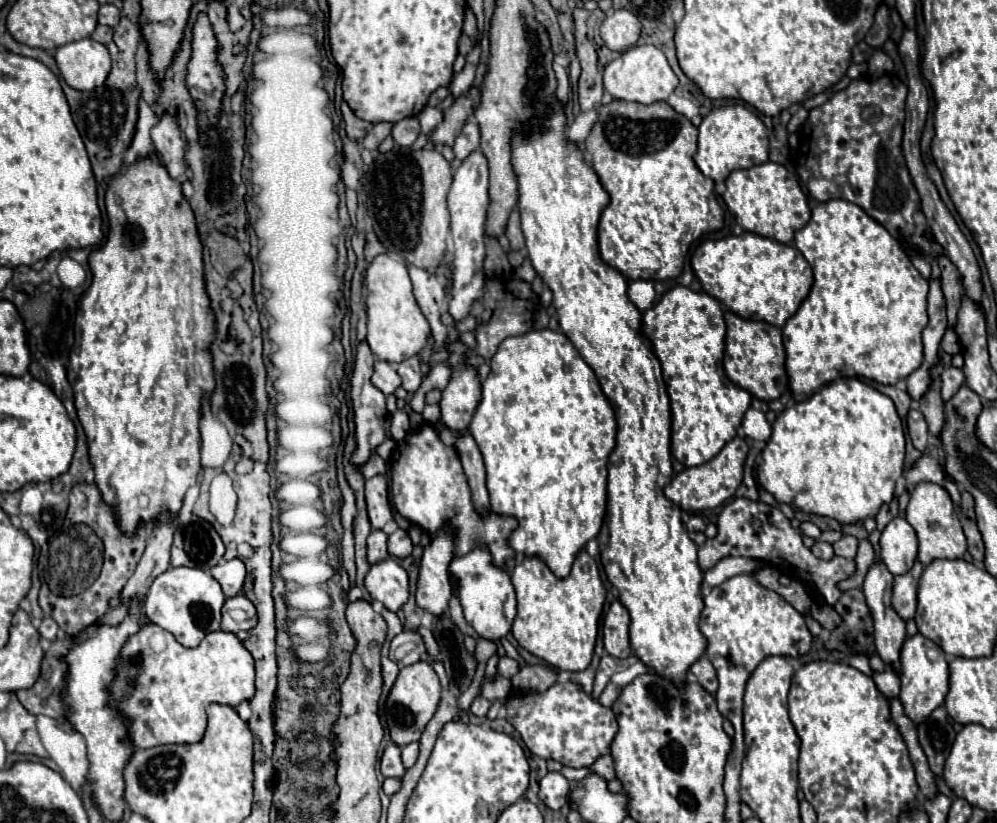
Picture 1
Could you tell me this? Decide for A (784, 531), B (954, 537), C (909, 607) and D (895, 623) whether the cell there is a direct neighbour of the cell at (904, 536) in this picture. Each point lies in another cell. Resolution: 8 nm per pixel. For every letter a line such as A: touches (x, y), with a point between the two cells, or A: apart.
A: apart
B: touches (915, 534)
C: touches (906, 571)
D: touches (886, 566)

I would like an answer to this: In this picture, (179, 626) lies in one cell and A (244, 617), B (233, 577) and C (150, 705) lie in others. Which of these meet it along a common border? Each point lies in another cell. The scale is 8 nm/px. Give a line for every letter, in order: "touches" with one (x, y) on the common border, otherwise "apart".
A: touches (220, 613)
B: touches (219, 584)
C: touches (177, 640)

